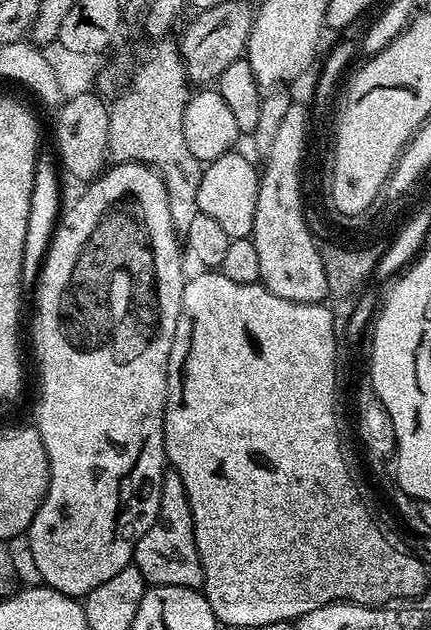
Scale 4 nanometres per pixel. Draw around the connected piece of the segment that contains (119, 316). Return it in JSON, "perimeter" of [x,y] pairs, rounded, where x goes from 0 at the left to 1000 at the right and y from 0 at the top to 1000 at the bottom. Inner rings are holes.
{"perimeter":[[[276,257],[265,263],[251,265],[227,283],[209,287],[200,294],[202,298],[165,325],[153,325],[151,335],[144,338],[142,348],[118,376],[100,411],[97,427],[86,443],[86,459],[90,465],[81,470],[81,559],[90,563],[90,668],[86,678],[95,689],[95,702],[104,702],[104,721],[114,727],[114,746],[118,757],[114,759],[114,771],[109,773],[109,789],[95,797],[95,803],[86,810],[86,816],[77,822],[70,838],[63,840],[58,849],[67,854],[67,867],[77,867],[77,887],[86,890],[86,905],[95,905],[95,917],[100,927],[111,933],[128,933],[142,943],[190,949],[204,940],[213,940],[225,930],[234,930],[234,924],[246,924],[251,917],[262,917],[262,911],[290,905],[313,887],[313,868],[323,856],[336,848],[336,841],[346,841],[346,835],[355,835],[355,829],[369,814],[374,803],[374,765],[378,763],[378,751],[383,748],[383,719],[378,716],[378,659],[383,657],[383,638],[387,637],[387,589],[392,587],[392,556],[401,556],[401,530],[411,530],[411,511],[415,502],[425,497],[425,452],[429,449],[429,437],[425,438],[425,413],[427,402],[420,398],[420,375],[411,367],[406,354],[397,351],[392,340],[392,314],[387,303],[378,294],[378,284],[357,267],[348,267],[341,260],[306,260],[302,257]]]}

